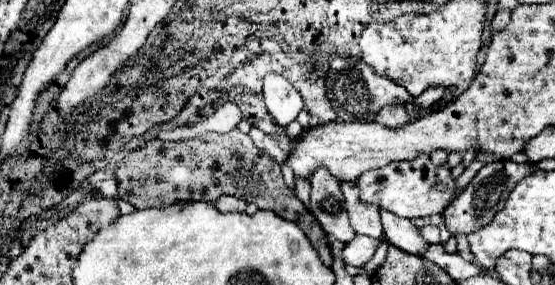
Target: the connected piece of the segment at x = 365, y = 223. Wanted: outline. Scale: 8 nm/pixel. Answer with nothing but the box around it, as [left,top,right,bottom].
[341,181,383,239]

